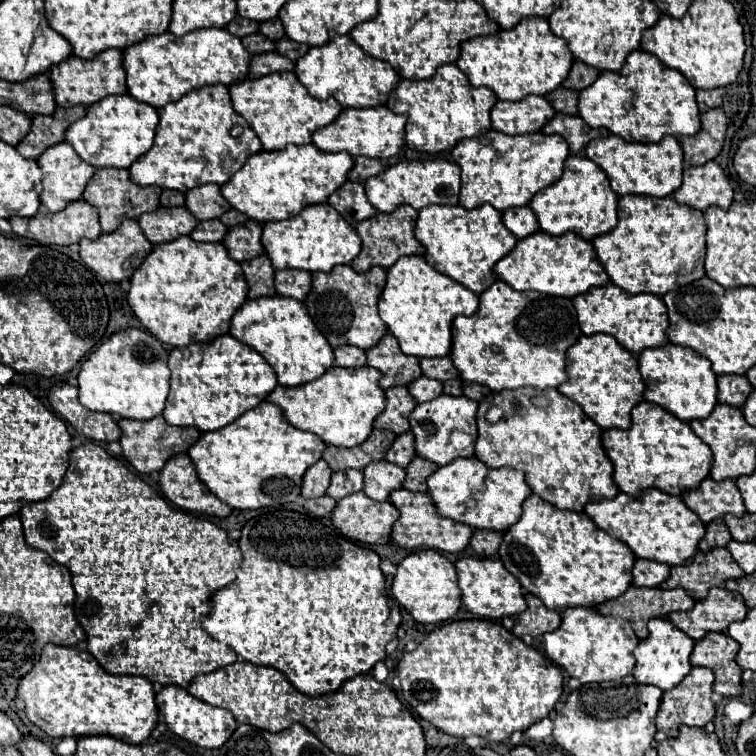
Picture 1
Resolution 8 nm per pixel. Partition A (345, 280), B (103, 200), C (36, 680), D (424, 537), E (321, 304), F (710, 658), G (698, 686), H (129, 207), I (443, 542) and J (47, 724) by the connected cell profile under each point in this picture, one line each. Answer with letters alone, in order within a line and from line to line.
A E
B H
C J
D I
F
G

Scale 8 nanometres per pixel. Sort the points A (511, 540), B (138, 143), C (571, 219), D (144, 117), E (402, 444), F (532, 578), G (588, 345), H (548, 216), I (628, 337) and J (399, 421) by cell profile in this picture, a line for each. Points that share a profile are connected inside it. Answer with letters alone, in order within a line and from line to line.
A F
B D
C H
E
G
I
J

